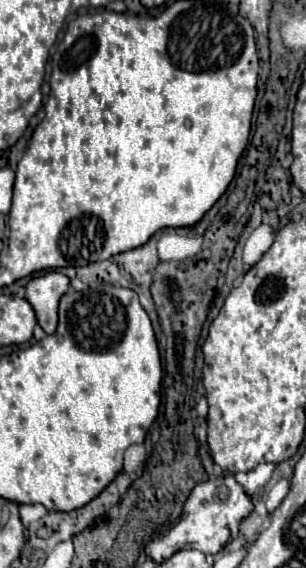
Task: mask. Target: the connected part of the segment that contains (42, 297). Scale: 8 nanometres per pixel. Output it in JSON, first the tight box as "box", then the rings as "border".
{"box":[26,273,70,335],"border":[[[46,273],[30,279],[26,285],[26,299],[36,311],[38,325],[52,335],[58,327],[58,303],[68,291],[70,279],[62,273]]]}

